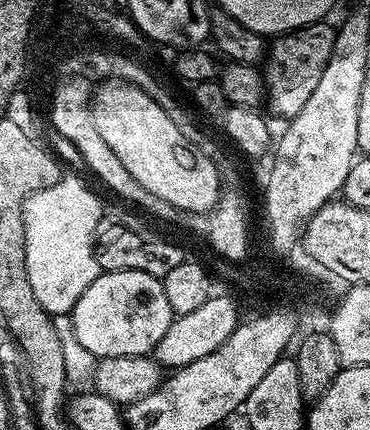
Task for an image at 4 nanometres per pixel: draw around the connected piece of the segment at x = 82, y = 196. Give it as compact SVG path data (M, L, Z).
M66 175L55 186L39 190L25 200L25 265L27 278L31 278L31 291L39 306L51 317L72 313L75 302L83 298L83 290L101 275L99 262L95 262L93 239L95 226L103 219L101 200L75 177Z

